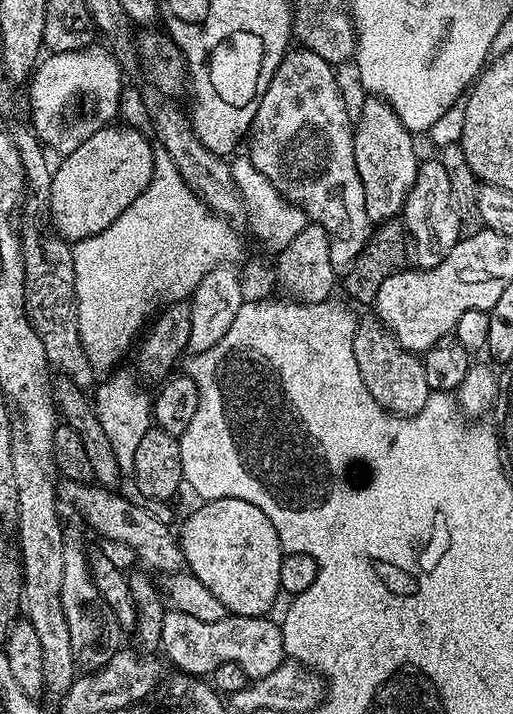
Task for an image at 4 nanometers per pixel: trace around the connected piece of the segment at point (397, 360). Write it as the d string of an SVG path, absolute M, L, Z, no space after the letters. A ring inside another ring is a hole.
M361 319L352 333L354 358L358 358L358 370L366 390L374 394L374 402L395 416L413 416L426 406L430 389L426 386L424 361L415 352L407 350L397 342L395 336L380 323L379 319Z

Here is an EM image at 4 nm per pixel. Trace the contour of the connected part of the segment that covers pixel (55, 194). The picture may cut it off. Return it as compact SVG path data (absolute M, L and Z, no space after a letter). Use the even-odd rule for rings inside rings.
M105 126L97 130L96 133L91 134L90 138L88 138L86 141L82 142L82 146L78 146L78 150L74 150L71 152L69 156L63 157L59 162L60 165L55 165L54 171L52 173L52 185L50 186L50 206L48 207L48 215L50 217L50 224L51 227L54 229L55 235L69 241L69 242L75 242L77 240L85 240L86 238L90 238L94 234L98 234L102 230L106 230L106 226L110 226L110 222L114 222L114 218L118 218L118 214L122 214L122 210L126 210L126 206L130 206L130 202L134 202L134 198L138 198L138 194L142 194L142 190L146 190L146 186L150 186L150 178L154 174L154 158L152 157L153 151L154 151L154 144L151 139L150 141L147 140L146 137L143 136L142 133L139 132L136 128L114 128L115 126Z

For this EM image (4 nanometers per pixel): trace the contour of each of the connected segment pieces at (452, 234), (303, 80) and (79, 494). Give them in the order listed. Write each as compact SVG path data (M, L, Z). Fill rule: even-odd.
M440 160L423 161L414 178L414 186L404 203L402 223L410 241L410 260L417 268L437 268L462 238L456 196L450 182L449 165Z
M303 46L297 47L295 50L289 50L284 53L282 62L278 66L278 70L272 74L271 80L268 81L268 87L264 89L264 97L260 100L260 105L256 111L256 117L252 123L251 129L246 137L246 154L250 158L250 162L254 162L254 166L266 178L270 178L270 182L281 192L291 204L297 204L306 215L309 221L314 224L321 224L326 230L326 234L332 240L330 242L330 266L334 266L334 270L340 274L343 273L358 258L358 254L362 254L362 250L366 246L369 236L374 231L374 225L371 218L366 214L366 194L362 194L362 178L358 178L358 166L354 166L354 138L352 137L352 129L354 127L353 113L348 113L348 104L344 101L344 96L340 93L340 84L336 81L333 65L328 64L322 58L318 58L318 54L314 54L309 48Z
M61 479L58 484L58 496L63 503L65 500L85 520L100 535L100 538L114 539L116 542L124 542L126 546L132 547L137 557L149 564L147 567L153 573L171 574L185 571L186 561L180 549L177 533L142 507L128 502L119 491Z

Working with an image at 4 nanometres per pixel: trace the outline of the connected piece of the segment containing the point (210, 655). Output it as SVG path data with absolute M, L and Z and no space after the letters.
M168 610L165 611L162 622L160 648L162 652L165 652L163 655L169 661L172 659L180 667L177 669L181 673L197 678L207 677L218 666L222 666L222 662L238 662L238 666L242 666L242 670L246 670L249 678L261 680L266 674L278 670L278 666L285 663L286 660L280 624L277 621L272 621L272 618L268 616L233 616L228 614L218 622L202 622L198 618L190 618L190 614L185 612Z

